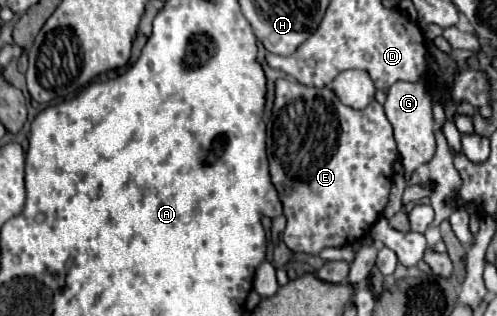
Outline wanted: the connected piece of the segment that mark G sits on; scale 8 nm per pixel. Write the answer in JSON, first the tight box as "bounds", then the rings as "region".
{"bounds":[385,82,435,180],"region":[[[397,82],[389,88],[387,100],[385,100],[385,114],[387,120],[393,126],[395,142],[399,148],[399,154],[403,156],[403,166],[405,166],[405,178],[409,180],[411,172],[427,164],[433,154],[435,154],[435,136],[433,136],[433,114],[431,114],[431,92],[427,82]]]}

